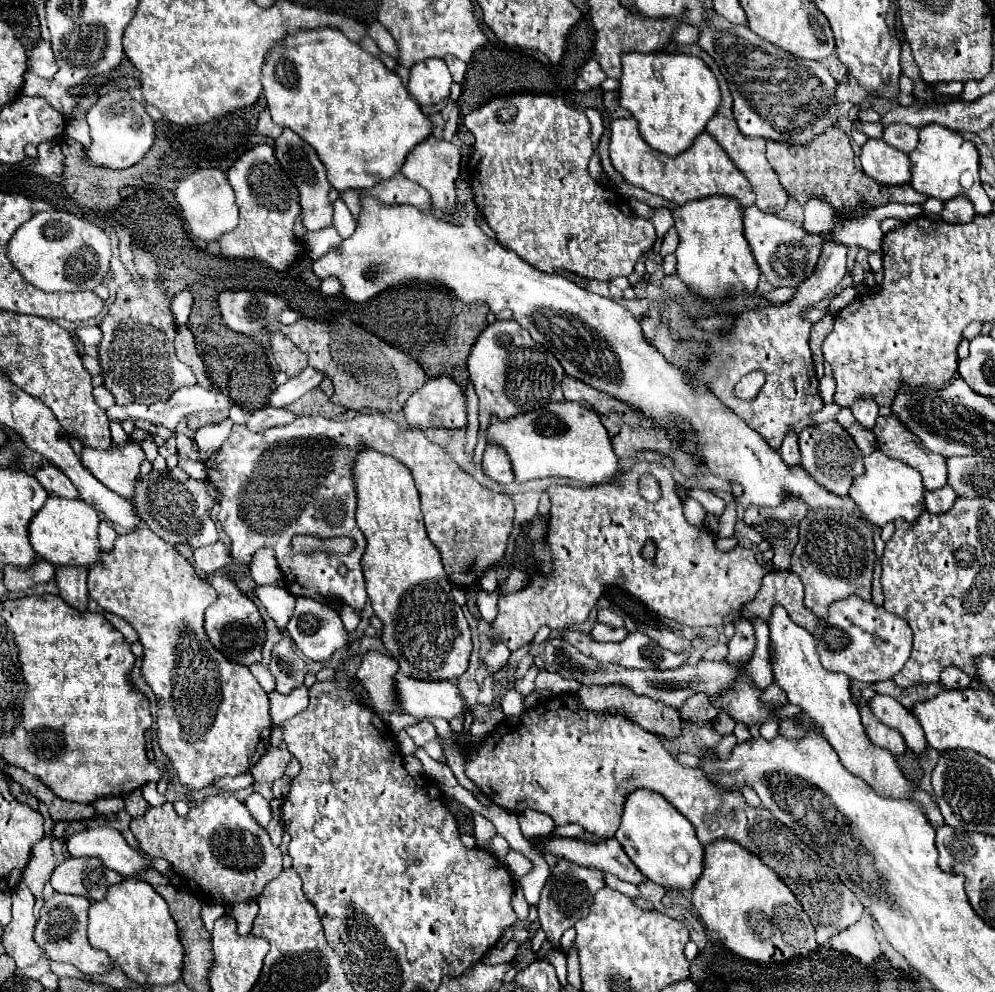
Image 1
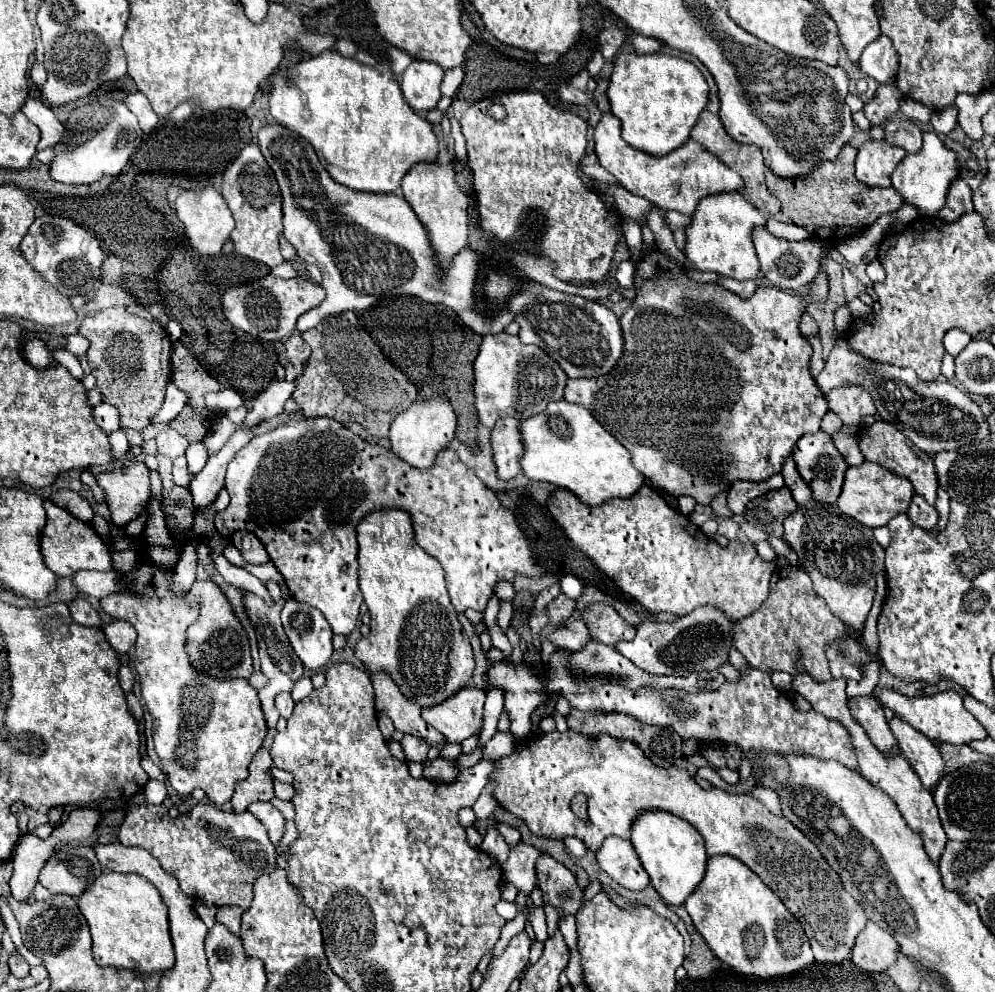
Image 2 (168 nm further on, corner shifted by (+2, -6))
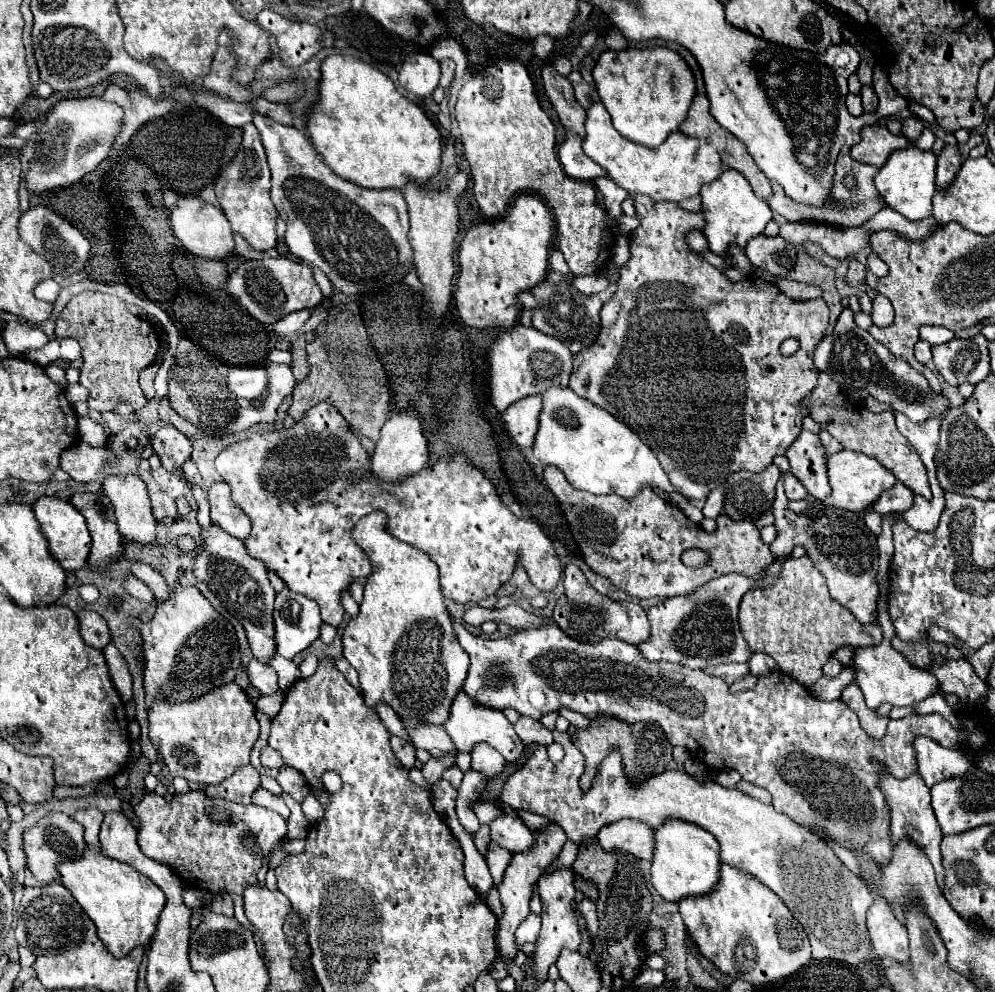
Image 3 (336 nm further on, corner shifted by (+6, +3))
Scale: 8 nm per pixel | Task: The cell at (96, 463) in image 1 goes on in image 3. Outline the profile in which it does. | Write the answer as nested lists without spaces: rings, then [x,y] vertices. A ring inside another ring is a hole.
[[[106,476],[102,492],[114,506],[122,536],[152,546],[156,542],[156,520],[152,516],[146,484],[138,476]]]

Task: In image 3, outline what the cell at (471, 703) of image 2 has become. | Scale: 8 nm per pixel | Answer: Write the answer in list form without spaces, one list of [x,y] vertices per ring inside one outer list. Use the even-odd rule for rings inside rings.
[[[458,692],[456,700],[452,702],[452,716],[444,722],[444,728],[448,730],[450,738],[454,740],[456,748],[460,752],[472,752],[472,748],[480,742],[488,742],[492,748],[496,748],[508,762],[516,762],[522,758],[524,754],[524,742],[520,740],[520,736],[514,732],[514,726],[506,720],[506,716],[500,710],[492,710],[492,708],[476,708],[476,704],[472,704],[472,700],[468,700],[468,696],[464,696],[464,692]]]

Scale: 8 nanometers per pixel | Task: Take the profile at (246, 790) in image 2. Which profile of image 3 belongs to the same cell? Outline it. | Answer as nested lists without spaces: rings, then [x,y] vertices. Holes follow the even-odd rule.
[[[244,766],[240,772],[234,772],[228,780],[222,780],[218,786],[204,786],[204,794],[212,798],[224,798],[240,804],[252,804],[252,794],[260,788],[260,776],[254,766]]]

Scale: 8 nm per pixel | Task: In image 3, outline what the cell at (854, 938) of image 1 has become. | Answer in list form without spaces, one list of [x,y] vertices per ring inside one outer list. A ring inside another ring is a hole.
[[[876,896],[872,908],[868,910],[868,932],[872,940],[872,950],[880,958],[888,956],[896,962],[908,960],[906,926],[896,918],[882,896]]]

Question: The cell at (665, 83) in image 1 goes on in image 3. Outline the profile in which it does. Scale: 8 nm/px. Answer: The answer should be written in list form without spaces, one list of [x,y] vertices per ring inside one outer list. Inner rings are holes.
[[[664,46],[626,48],[626,50],[618,50],[618,52],[606,50],[598,56],[598,60],[592,68],[592,78],[594,78],[594,84],[596,84],[596,90],[600,94],[602,104],[606,106],[606,110],[612,116],[614,128],[622,136],[626,136],[628,140],[642,144],[642,146],[648,146],[648,148],[660,146],[668,138],[668,134],[674,132],[682,124],[682,120],[684,120],[684,116],[692,104],[694,92],[696,92],[692,70],[684,62],[684,58],[678,52],[664,48]]]

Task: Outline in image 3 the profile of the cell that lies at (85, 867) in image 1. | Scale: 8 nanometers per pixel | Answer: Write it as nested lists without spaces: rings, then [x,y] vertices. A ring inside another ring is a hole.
[[[50,812],[44,818],[40,818],[34,826],[24,830],[22,850],[26,854],[26,866],[34,874],[34,878],[38,882],[58,880],[60,876],[56,872],[56,864],[64,862],[64,860],[74,860],[76,856],[80,856],[86,850],[84,828],[78,822],[74,822],[70,816],[62,814],[62,812]]]

